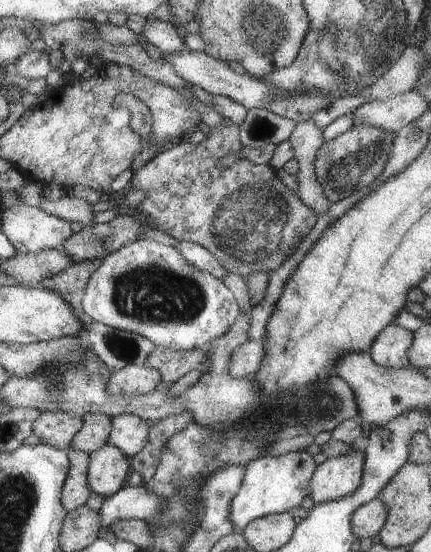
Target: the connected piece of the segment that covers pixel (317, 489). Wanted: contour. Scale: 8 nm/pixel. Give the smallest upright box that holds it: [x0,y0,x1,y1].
[310,453,364,504]

